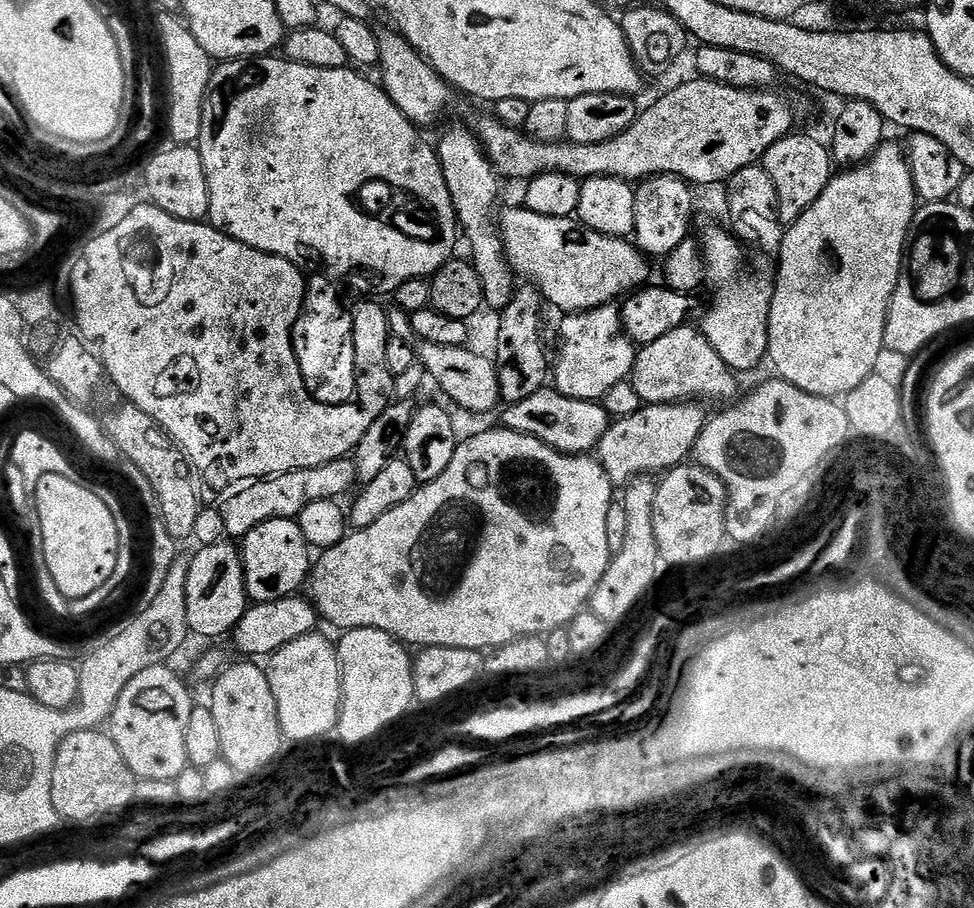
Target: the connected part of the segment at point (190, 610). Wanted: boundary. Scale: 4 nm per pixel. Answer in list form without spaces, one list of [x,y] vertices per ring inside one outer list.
[[[232,542],[205,544],[196,557],[188,560],[186,618],[193,637],[227,637],[238,626],[244,611],[250,607],[241,549],[228,543]]]

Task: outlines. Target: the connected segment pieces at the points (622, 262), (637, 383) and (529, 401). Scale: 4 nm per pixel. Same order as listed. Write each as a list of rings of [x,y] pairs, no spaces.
[[[517,206],[517,208],[508,208],[499,213],[498,223],[500,225],[500,234],[504,238],[504,252],[508,256],[508,261],[512,267],[512,271],[516,273],[517,277],[523,278],[524,276],[529,285],[535,288],[540,293],[541,297],[545,301],[548,300],[556,308],[561,308],[561,313],[571,314],[573,312],[585,312],[591,308],[597,308],[603,304],[610,304],[619,301],[621,298],[627,297],[629,294],[635,293],[637,290],[642,289],[649,283],[648,280],[652,276],[652,268],[650,265],[649,257],[645,256],[639,248],[636,247],[635,243],[631,239],[621,238],[618,236],[607,236],[602,234],[598,230],[590,230],[583,222],[578,218],[567,216],[566,218],[546,218],[542,214],[534,214],[523,206]]]
[[[690,327],[672,329],[637,351],[630,382],[645,405],[686,404],[704,400],[732,402],[737,399],[737,377],[732,369],[722,362],[722,358],[718,358],[718,350],[710,346],[699,327]]]
[[[548,386],[540,388],[530,397],[524,398],[522,402],[511,404],[505,409],[502,414],[502,420],[500,420],[503,427],[510,428],[518,433],[524,433],[530,437],[536,437],[539,441],[565,455],[583,455],[595,451],[612,421],[611,416],[609,416],[601,403],[590,400],[570,399],[568,396],[564,396]]]

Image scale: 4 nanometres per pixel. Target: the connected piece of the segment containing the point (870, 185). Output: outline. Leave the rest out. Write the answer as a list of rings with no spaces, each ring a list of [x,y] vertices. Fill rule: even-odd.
[[[884,142],[868,160],[858,165],[840,170],[833,175],[832,181],[826,186],[814,202],[793,224],[787,225],[784,233],[784,241],[778,253],[778,267],[776,269],[776,289],[770,306],[770,322],[768,323],[768,355],[776,367],[775,375],[779,379],[798,386],[798,390],[806,390],[806,394],[826,396],[829,398],[846,398],[862,382],[866,382],[873,376],[878,354],[884,350],[884,331],[888,321],[888,307],[892,304],[894,290],[898,286],[900,272],[904,269],[904,258],[912,231],[912,219],[916,216],[918,197],[912,171],[908,165],[908,157],[905,149],[896,144]]]

